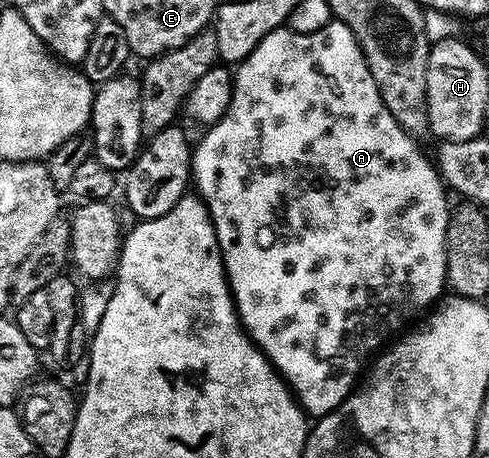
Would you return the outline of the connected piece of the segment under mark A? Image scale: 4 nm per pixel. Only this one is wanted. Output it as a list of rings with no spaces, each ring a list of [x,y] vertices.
[[[335,19],[322,27],[322,31],[313,33],[296,33],[287,27],[270,31],[270,35],[266,35],[262,43],[258,43],[258,47],[250,51],[248,58],[235,66],[230,107],[226,115],[222,115],[222,119],[207,126],[203,133],[204,138],[195,142],[192,151],[192,181],[195,192],[207,205],[208,214],[214,223],[216,242],[224,260],[224,273],[228,277],[228,286],[232,289],[236,314],[240,317],[248,338],[266,354],[268,362],[287,383],[292,396],[300,402],[300,408],[305,414],[312,419],[325,417],[353,392],[355,385],[352,384],[361,380],[370,358],[389,340],[387,337],[395,329],[403,330],[403,325],[419,309],[427,310],[437,300],[435,297],[440,292],[445,292],[444,244],[450,212],[446,186],[429,154],[427,157],[416,146],[417,138],[402,128],[386,103],[382,103],[378,83],[374,83],[374,75],[370,75],[370,67],[359,43],[354,39],[354,31],[350,31],[346,23]]]

